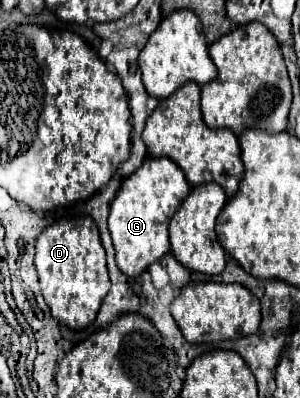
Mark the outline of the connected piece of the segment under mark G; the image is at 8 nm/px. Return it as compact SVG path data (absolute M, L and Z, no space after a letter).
M148 156L142 166L122 182L110 204L108 226L116 248L116 264L126 276L140 276L152 262L158 262L170 252L168 224L178 204L186 198L186 192L190 192L190 184L184 172L166 156Z

